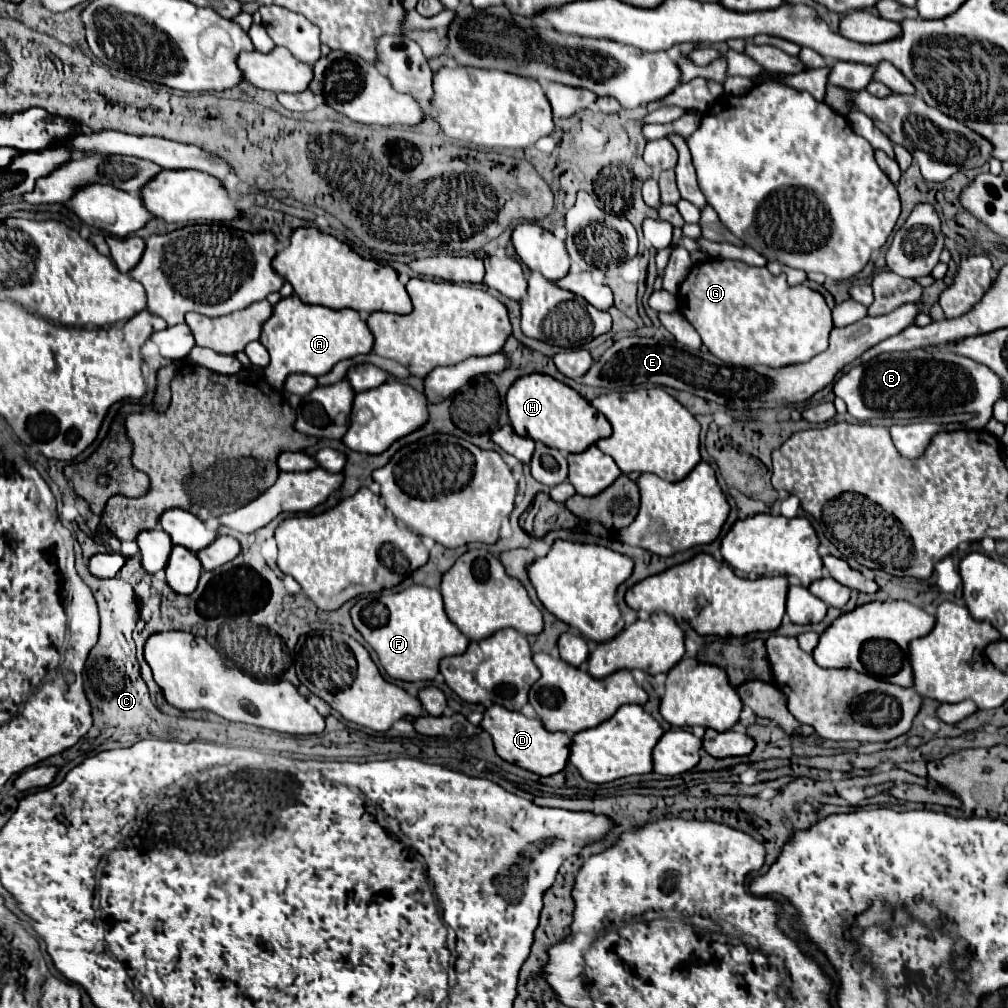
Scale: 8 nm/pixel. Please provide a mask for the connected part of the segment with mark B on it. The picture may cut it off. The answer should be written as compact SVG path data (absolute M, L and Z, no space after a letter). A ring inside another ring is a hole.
M922 349L922 351L898 351L884 353L868 363L860 363L844 373L834 383L836 397L844 399L848 413L858 421L892 417L892 419L914 419L952 415L964 411L985 412L986 424L993 415L996 399L1000 399L1004 385L998 375L988 367L974 363L948 349ZM888 399L888 409L886 409Z

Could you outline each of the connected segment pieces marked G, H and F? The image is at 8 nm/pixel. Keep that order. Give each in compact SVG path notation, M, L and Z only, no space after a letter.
M710 259L694 265L684 279L684 287L680 285L678 289L678 307L680 313L694 325L712 355L726 363L742 363L746 367L758 363L784 367L790 363L810 361L828 347L828 335L834 329L830 309L818 291L812 291L806 285L790 287L784 275L772 275L766 267L750 267L742 261Z
M532 373L516 379L506 397L510 425L518 435L530 437L534 441L542 441L554 449L562 449L568 453L580 453L602 437L610 437L610 423L590 407L590 403L572 387L562 381L552 379L550 375Z
M410 585L394 595L370 595L360 597L350 609L350 617L354 627L362 633L366 643L378 653L380 665L392 679L400 681L432 681L438 673L438 661L446 655L460 655L468 647L468 639L458 631L454 623L444 613L442 597L438 589L430 589L426 585Z

